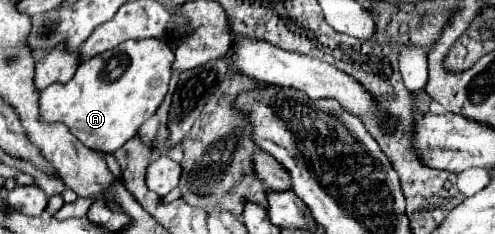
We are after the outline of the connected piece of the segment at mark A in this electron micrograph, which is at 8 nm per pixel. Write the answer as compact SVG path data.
M139 39L125 41L115 49L93 57L91 61L83 61L77 67L77 73L67 85L51 85L39 95L39 117L43 123L63 123L69 131L89 149L99 153L117 151L123 143L127 143L137 129L157 111L161 105L169 77L171 77L171 61L175 59L171 45L167 39Z

